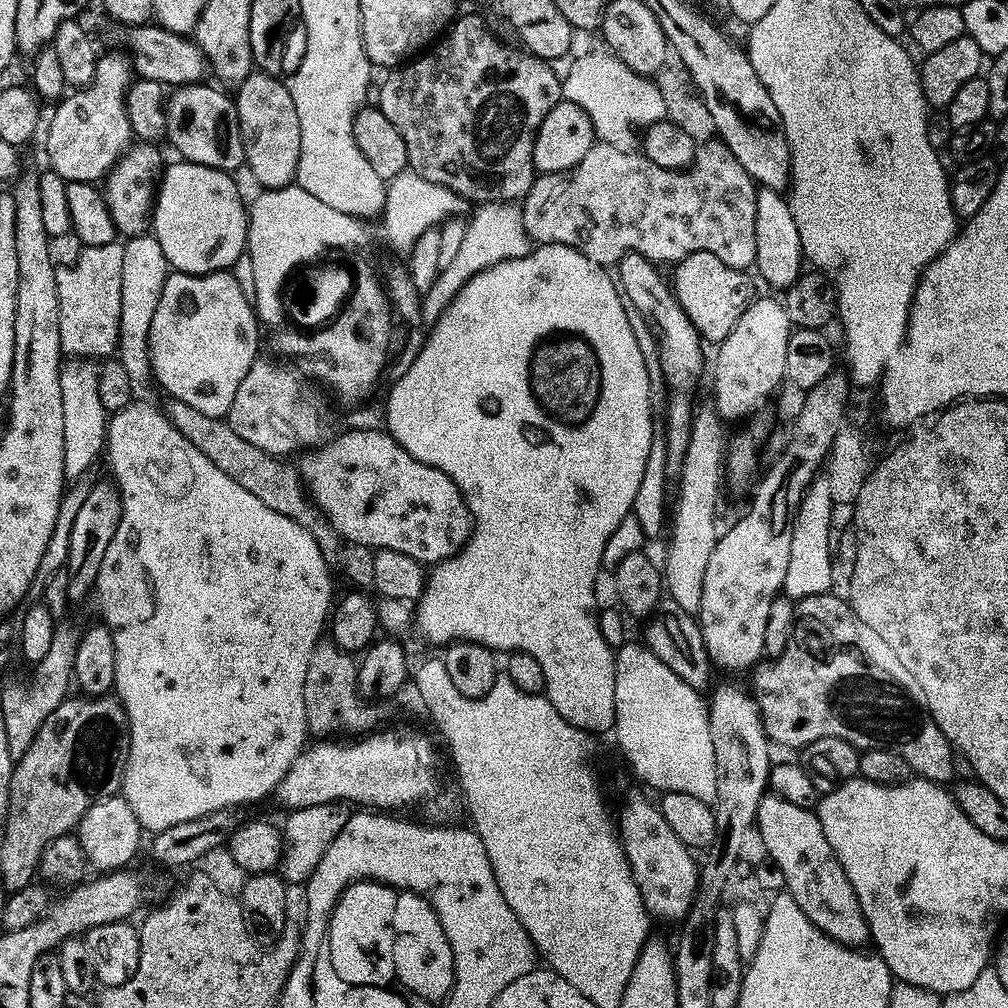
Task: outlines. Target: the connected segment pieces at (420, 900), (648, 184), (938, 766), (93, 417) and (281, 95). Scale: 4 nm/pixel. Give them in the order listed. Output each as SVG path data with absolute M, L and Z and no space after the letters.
M407 890L401 891L396 900L392 930L393 956L390 964L401 984L415 997L433 1004L443 1001L452 990L456 978L453 966L453 951L442 930L440 917L425 896Z
M711 139L697 147L696 156L686 168L663 168L647 160L639 151L627 152L624 148L615 148L612 144L604 144L608 142L593 143L592 148L586 154L586 158L582 158L582 162L578 162L567 172L545 172L537 175L536 179L532 181L530 190L522 197L524 229L528 231L528 237L537 245L565 244L574 250L578 250L587 260L593 260L595 264L601 266L619 265L621 258L630 252L636 252L653 262L661 262L660 260L678 262L695 252L708 252L714 254L714 258L722 258L722 262L726 262L726 266L731 268L751 269L756 262L754 218L756 217L756 193L758 190L754 181L746 174L746 170L742 170L738 158L734 158L734 154L730 154L730 150L725 146L723 140Z
M827 591L802 598L795 605L797 618L786 650L771 662L764 662L768 664L761 663L756 668L761 667L756 672L754 697L769 741L797 750L820 738L842 738L859 750L889 748L910 762L917 777L947 785L956 772L956 764L952 761L954 749L938 722L932 720L922 686L918 686L906 666L892 655L880 631L866 626L843 595L832 595Z
M76 358L69 364L72 364L69 368L67 365L60 370L64 403L63 470L67 479L75 480L83 477L92 462L105 451L110 416L99 397L99 367L88 358Z
M254 70L235 89L234 99L240 119L246 165L258 178L261 189L284 188L293 183L298 170L300 131L298 110L294 110L294 98L290 98L287 83L283 79Z

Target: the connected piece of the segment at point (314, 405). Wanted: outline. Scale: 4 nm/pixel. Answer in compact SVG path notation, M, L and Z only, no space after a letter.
M258 358L250 370L246 370L246 378L242 378L238 391L234 393L234 402L230 402L226 421L251 445L267 454L288 458L291 452L300 454L325 443L333 431L332 420L319 390L315 388L317 385L311 379L304 380L305 373L291 368L288 365L291 363L275 359Z

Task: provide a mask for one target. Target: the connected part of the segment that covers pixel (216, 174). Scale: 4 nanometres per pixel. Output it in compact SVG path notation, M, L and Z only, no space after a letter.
M185 160L174 162L161 173L150 221L152 235L161 246L162 254L165 254L173 271L190 273L192 276L205 276L231 269L235 260L245 253L248 239L247 205L238 194L233 175L200 163Z

